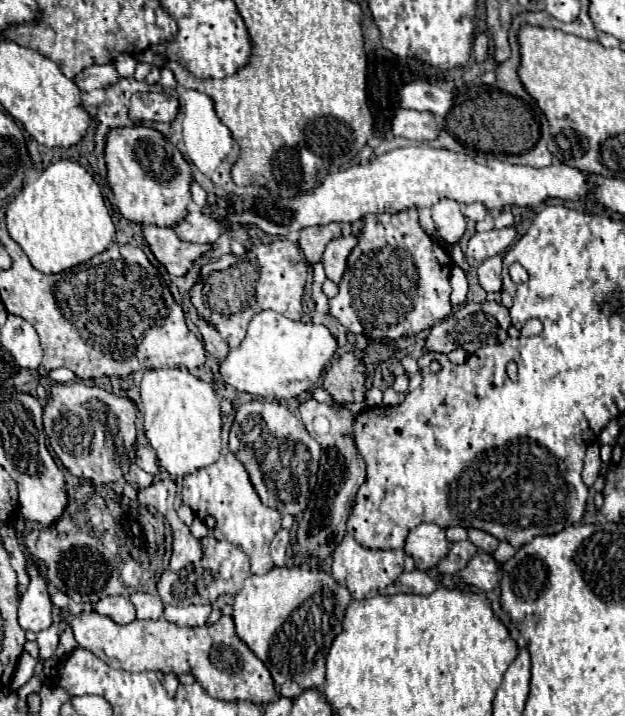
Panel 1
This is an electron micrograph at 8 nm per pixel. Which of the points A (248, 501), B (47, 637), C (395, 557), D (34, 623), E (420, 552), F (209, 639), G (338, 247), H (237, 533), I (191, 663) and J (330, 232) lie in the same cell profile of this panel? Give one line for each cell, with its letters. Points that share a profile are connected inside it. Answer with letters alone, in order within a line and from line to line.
A H
B
C
D
E
F I
G
J

